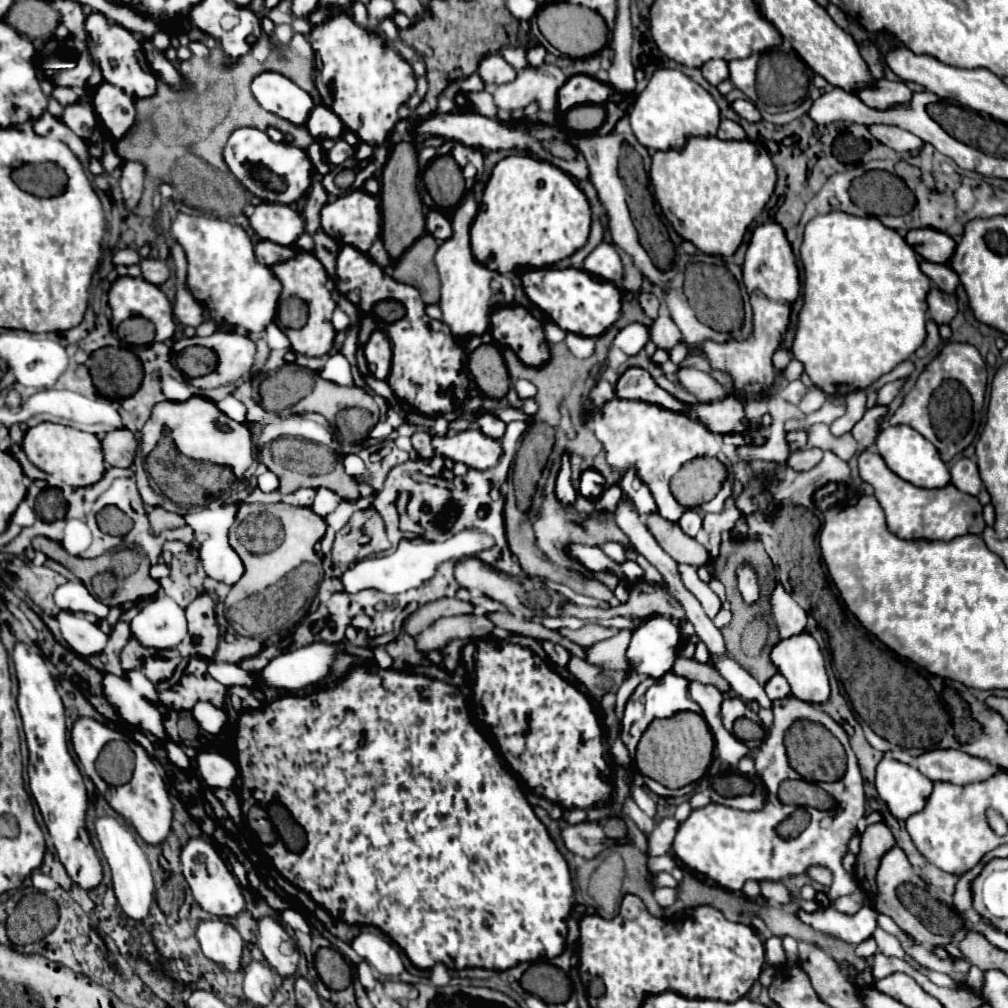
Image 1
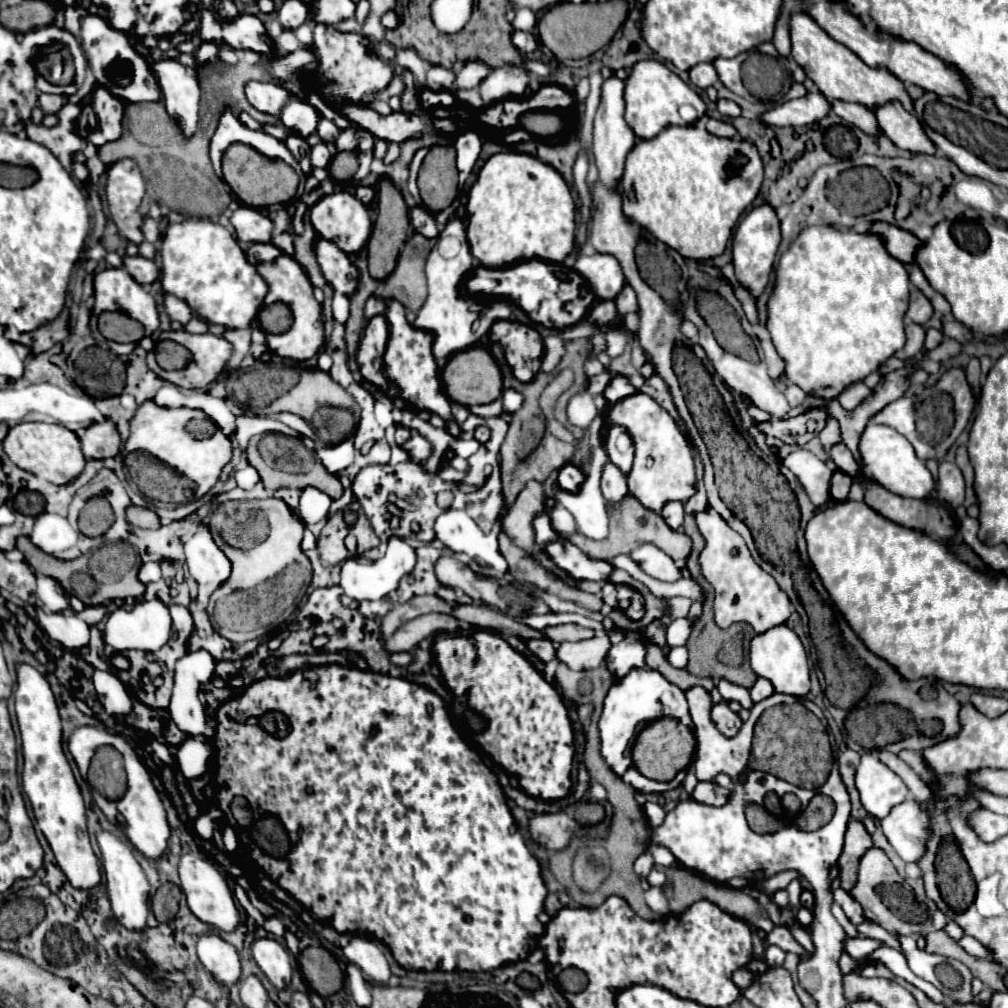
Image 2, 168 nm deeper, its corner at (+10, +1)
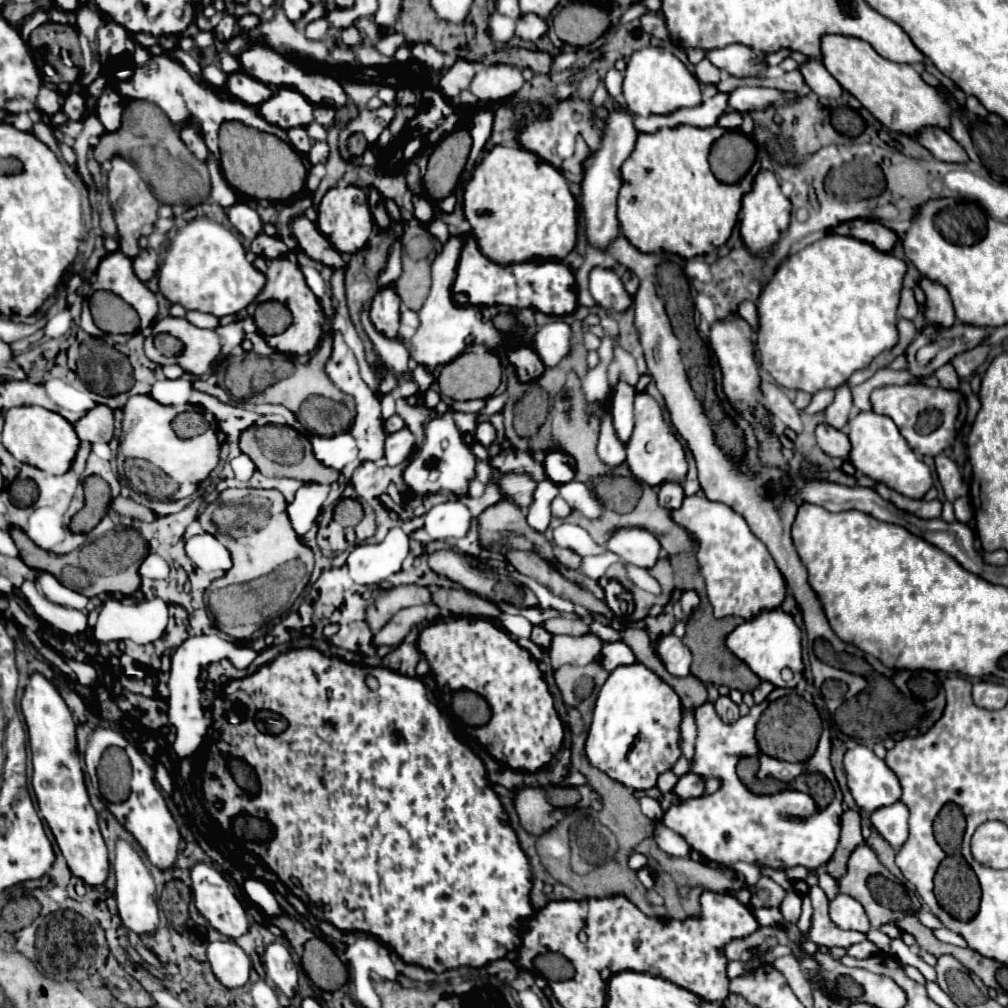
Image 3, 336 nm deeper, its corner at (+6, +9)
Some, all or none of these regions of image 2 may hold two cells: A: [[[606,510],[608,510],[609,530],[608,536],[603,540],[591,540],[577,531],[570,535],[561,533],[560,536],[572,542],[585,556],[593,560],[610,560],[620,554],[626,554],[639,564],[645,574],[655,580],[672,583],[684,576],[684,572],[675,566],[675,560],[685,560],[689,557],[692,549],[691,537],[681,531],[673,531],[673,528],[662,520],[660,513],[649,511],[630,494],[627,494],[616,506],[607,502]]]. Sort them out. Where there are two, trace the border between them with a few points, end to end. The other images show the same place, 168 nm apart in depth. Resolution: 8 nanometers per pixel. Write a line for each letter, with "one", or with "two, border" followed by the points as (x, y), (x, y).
A: two, border (627, 554), (633, 548), (648, 542), (659, 547), (674, 561)

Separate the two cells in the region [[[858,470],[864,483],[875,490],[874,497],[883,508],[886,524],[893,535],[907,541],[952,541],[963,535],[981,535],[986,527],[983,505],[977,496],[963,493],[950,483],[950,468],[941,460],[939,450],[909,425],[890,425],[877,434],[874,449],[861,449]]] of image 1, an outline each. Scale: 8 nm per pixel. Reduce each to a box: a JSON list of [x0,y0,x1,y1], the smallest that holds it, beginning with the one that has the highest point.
[[875,425,950,489],[858,449,986,541]]

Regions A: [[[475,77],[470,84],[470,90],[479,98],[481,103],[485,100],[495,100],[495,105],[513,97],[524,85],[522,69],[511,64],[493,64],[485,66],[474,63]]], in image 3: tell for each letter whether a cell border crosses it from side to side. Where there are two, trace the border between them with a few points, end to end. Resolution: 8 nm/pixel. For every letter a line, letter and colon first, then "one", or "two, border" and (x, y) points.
A: one

